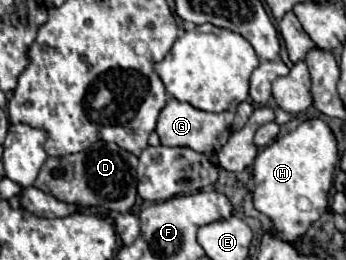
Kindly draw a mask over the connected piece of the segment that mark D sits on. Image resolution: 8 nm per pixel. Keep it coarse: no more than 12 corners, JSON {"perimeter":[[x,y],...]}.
{"perimeter":[[115,143],[49,157],[33,187],[127,213],[137,157]]}

